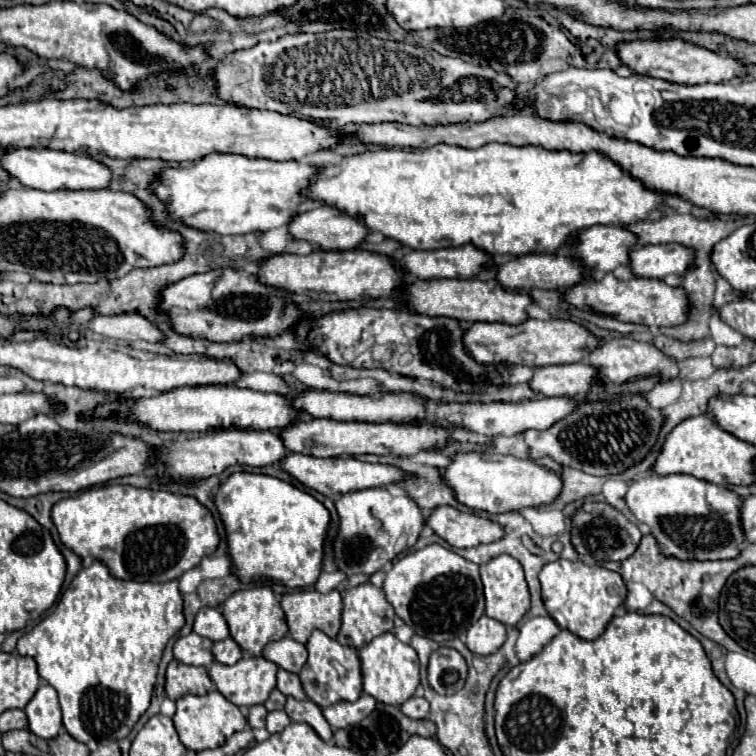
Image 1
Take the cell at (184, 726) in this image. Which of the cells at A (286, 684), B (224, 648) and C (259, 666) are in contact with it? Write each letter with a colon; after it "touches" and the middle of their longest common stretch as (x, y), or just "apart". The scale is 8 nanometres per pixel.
A: apart
B: apart
C: touches (228, 699)

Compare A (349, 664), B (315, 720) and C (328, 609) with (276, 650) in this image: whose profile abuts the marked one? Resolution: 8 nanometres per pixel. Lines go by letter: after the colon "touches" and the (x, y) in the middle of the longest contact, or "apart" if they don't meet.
A: touches (306, 660)
B: apart
C: touches (295, 640)

